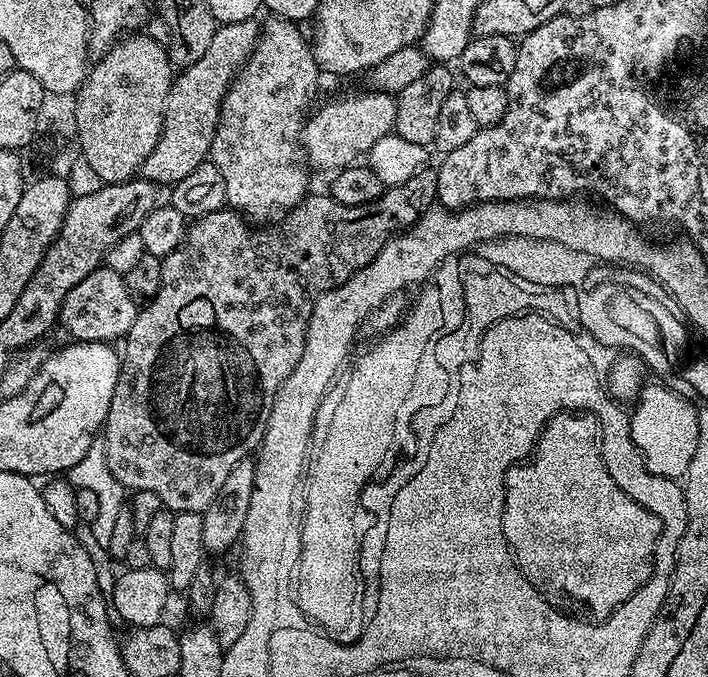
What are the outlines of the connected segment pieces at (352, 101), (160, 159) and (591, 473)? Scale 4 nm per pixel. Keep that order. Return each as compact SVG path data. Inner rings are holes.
M363 91L340 96L320 109L317 107L307 117L304 131L300 133L300 142L303 159L313 169L321 168L327 174L332 174L341 168L348 168L367 157L378 138L386 138L395 129L395 95L390 92Z
M255 19L220 24L206 54L198 58L190 67L183 69L175 77L168 95L168 108L164 111L164 129L158 138L158 146L142 162L139 175L157 186L171 186L182 182L190 170L209 159L212 143L216 137L216 127L220 117L220 107L245 60L254 50L256 39L260 37L261 25Z
M565 410L554 414L545 422L536 446L530 455L523 462L514 464L504 479L504 513L502 514L502 530L508 543L508 548L512 551L512 558L520 568L522 576L527 578L532 584L544 586L549 580L552 584L557 584L566 595L572 600L577 600L582 607L588 608L588 612L593 621L604 622L607 616L612 616L620 607L627 605L631 601L635 592L642 587L652 576L652 566L656 554L656 543L660 537L660 520L653 514L652 509L642 506L635 495L627 496L619 479L606 470L604 461L604 445L602 443L602 425L596 417L595 412L587 410Z

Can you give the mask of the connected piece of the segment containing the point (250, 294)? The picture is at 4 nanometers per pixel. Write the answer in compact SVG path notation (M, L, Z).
M426 166L421 172L414 174L414 178L406 178L406 182L385 187L384 193L382 193L377 200L370 202L366 206L342 206L342 202L334 202L334 198L331 194L324 194L324 196L309 194L300 201L298 206L291 208L280 221L273 223L271 226L253 226L249 221L245 220L240 213L231 210L221 210L214 214L195 217L195 219L187 225L184 241L182 241L169 256L163 257L160 289L152 299L149 299L147 303L137 311L136 317L134 318L134 326L130 326L127 336L125 336L122 341L122 359L120 361L118 382L114 386L114 398L110 402L108 417L104 419L102 429L102 443L104 445L104 453L106 454L106 462L110 466L110 474L114 474L114 478L118 478L118 482L126 490L135 490L137 492L151 490L153 494L158 494L161 505L173 514L178 512L198 512L203 514L210 506L210 502L214 502L214 494L218 494L222 482L226 482L226 477L230 475L230 470L234 470L234 466L238 466L238 462L249 459L249 457L259 449L260 440L263 438L266 426L270 422L270 410L274 407L274 394L278 394L282 382L286 382L286 378L290 378L290 370L294 370L294 366L298 366L298 358L302 358L302 346L306 346L306 330L308 329L310 314L314 310L314 302L316 299L319 298L323 292L329 292L331 288L342 286L342 282L346 282L354 274L358 274L358 270L362 270L367 264L374 262L374 258L380 253L382 246L386 246L388 240L401 232L405 232L406 229L415 226L416 223L424 217L424 213L429 211L429 209L437 203L437 194L438 174L436 173L436 168Z

